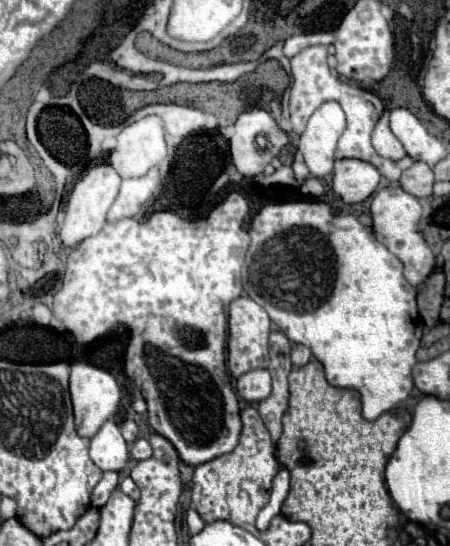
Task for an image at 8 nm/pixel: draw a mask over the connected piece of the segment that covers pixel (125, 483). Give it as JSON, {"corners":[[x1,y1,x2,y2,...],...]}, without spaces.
{"corners":[[124,475,122,483,120,483,120,489,122,489,128,497,132,497,134,501,138,501,138,499,140,499,140,489,136,487,136,483,132,481,132,477,130,477,130,475]]}

